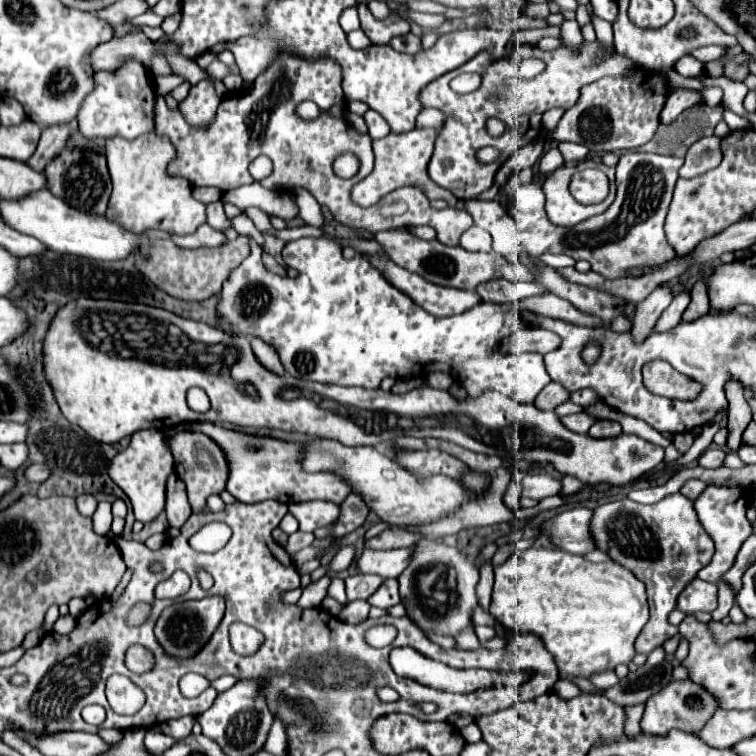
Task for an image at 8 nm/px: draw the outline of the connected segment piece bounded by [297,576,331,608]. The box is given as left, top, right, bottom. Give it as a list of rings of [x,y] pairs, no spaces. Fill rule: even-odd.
[[[323,576],[323,578],[319,578],[317,582],[309,584],[309,586],[303,590],[303,596],[299,598],[299,602],[297,602],[297,604],[299,604],[299,606],[303,606],[303,608],[317,608],[317,606],[321,604],[321,600],[323,600],[325,592],[327,592],[329,578],[331,578],[331,576]]]

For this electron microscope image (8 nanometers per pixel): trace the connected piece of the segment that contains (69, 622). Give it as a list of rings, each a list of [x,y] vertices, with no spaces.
[[[67,614],[67,616],[57,618],[57,622],[53,624],[53,630],[59,632],[59,634],[67,634],[67,632],[73,630],[73,626],[75,626],[75,618],[71,614]]]

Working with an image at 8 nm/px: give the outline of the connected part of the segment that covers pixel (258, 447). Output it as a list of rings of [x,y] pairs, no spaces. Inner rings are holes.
[[[205,422],[195,426],[197,432],[207,434],[213,438],[225,452],[227,462],[229,462],[229,482],[227,490],[239,500],[247,504],[255,504],[261,500],[279,500],[279,502],[307,502],[307,500],[327,500],[341,504],[345,496],[349,496],[349,486],[335,474],[331,472],[321,472],[321,474],[309,474],[301,470],[297,452],[301,452],[299,444],[293,442],[281,442],[275,438],[259,438],[259,436],[249,436],[241,432],[227,430],[223,426]]]

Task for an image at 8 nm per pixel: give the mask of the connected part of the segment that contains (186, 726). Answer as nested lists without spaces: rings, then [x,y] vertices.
[[[183,716],[183,718],[177,718],[177,720],[169,720],[165,724],[161,724],[161,730],[167,732],[169,736],[181,740],[185,738],[187,734],[191,734],[191,728],[195,724],[195,718],[193,716]]]

